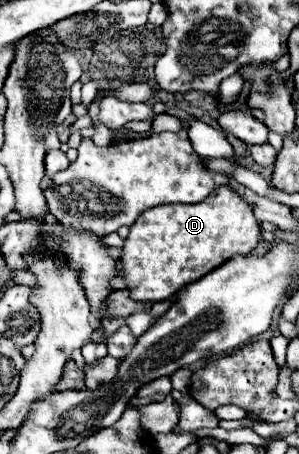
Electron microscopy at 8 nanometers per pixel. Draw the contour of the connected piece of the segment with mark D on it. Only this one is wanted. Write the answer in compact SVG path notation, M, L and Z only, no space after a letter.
M220 187L212 191L204 201L192 205L160 205L144 211L140 219L130 227L120 251L122 277L126 289L134 301L164 301L172 299L184 285L198 281L206 273L224 265L234 255L250 255L260 241L260 227L252 213L252 207L242 201L230 187Z

